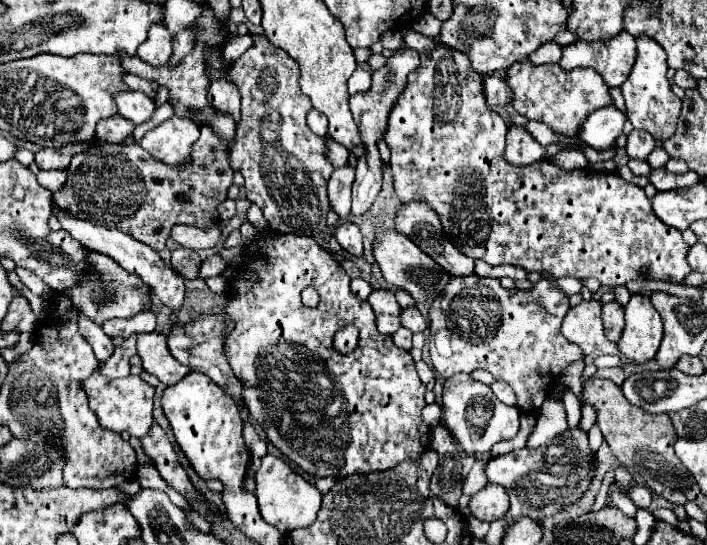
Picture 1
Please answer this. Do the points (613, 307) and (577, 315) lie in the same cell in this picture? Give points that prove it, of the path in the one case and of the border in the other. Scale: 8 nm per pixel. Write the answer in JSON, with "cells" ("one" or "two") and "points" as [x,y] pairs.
{"cells":"two","points":[[603,305],[602,318],[606,338],[608,338],[610,342],[617,343]]}

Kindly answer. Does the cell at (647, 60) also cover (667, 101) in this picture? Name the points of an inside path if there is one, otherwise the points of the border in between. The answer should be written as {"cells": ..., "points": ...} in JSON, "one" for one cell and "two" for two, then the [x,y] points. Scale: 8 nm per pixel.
{"cells":"one","points":[[653,70],[657,93]]}

